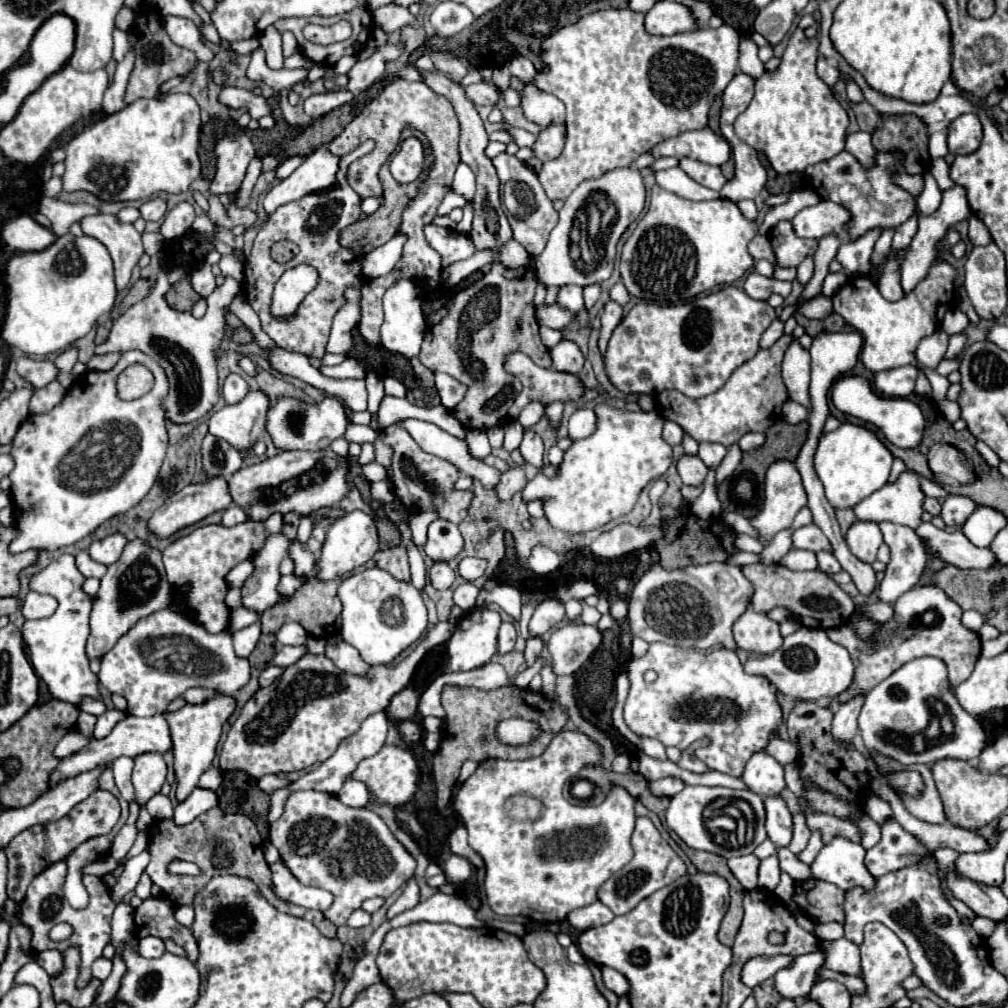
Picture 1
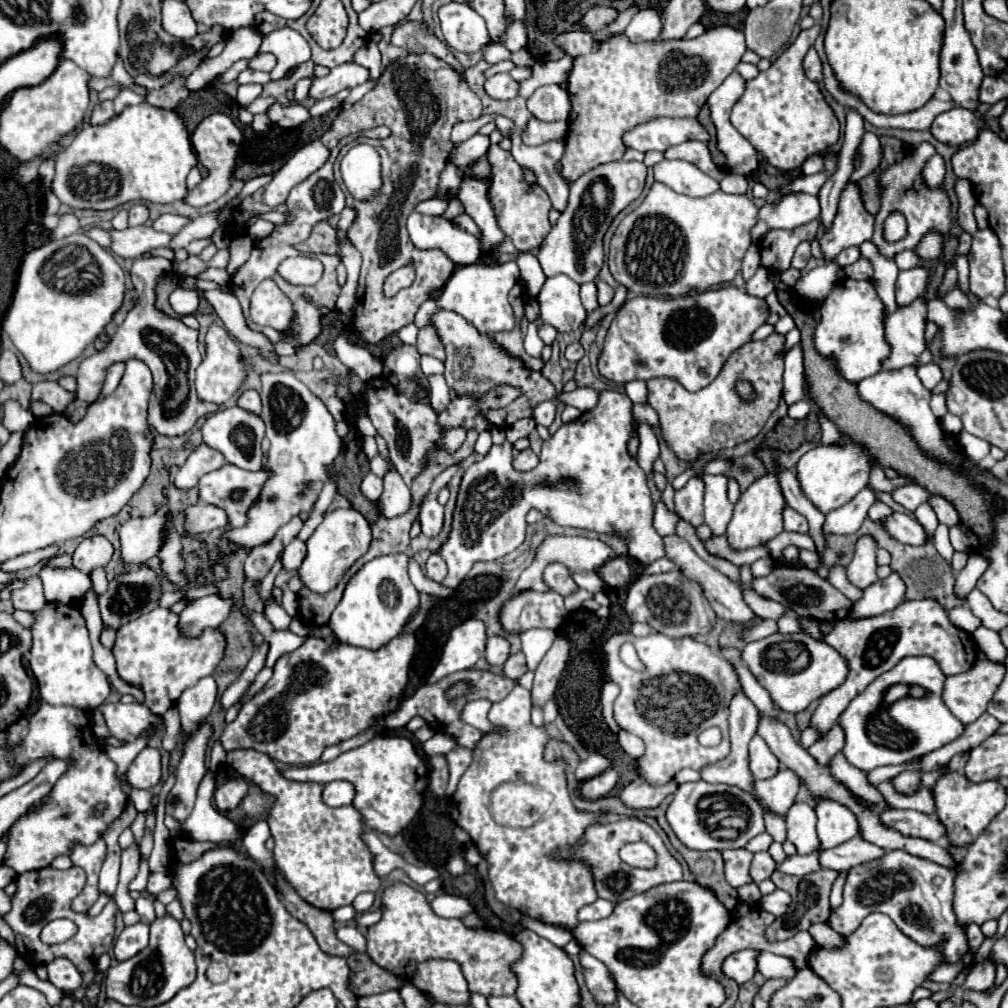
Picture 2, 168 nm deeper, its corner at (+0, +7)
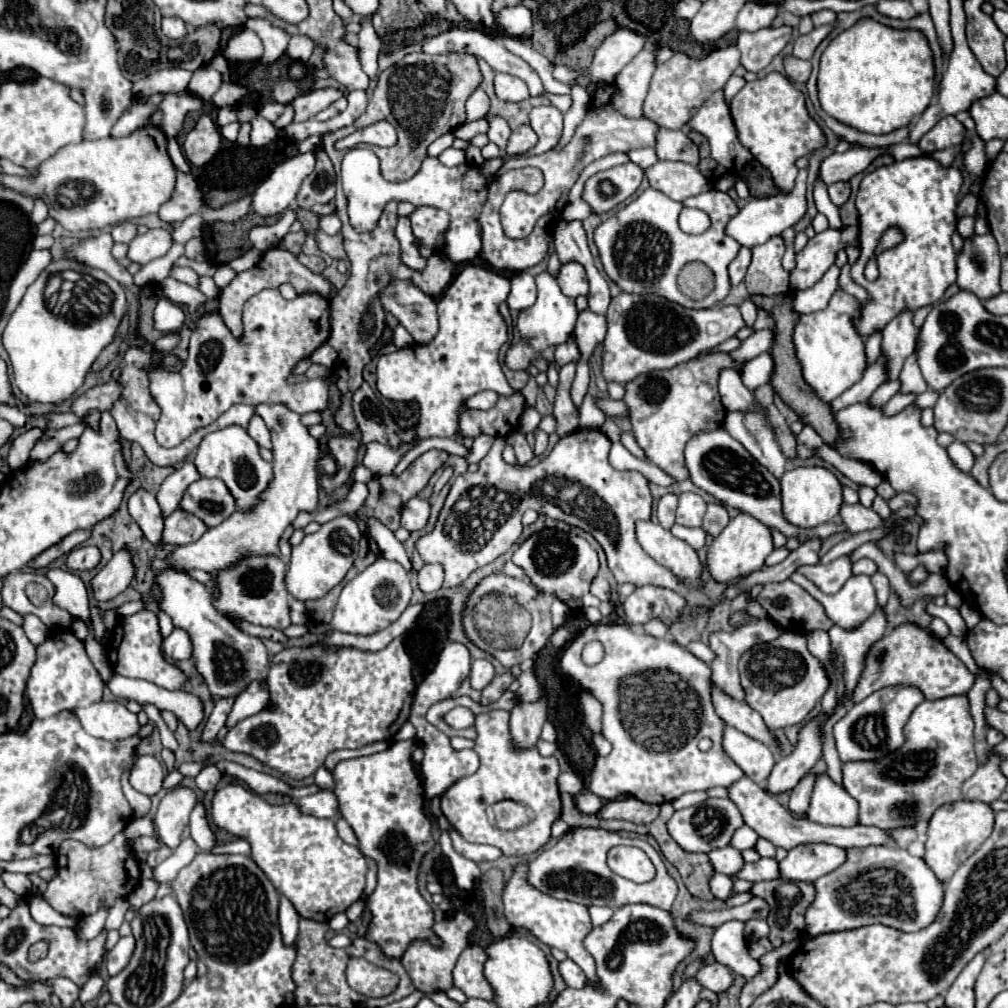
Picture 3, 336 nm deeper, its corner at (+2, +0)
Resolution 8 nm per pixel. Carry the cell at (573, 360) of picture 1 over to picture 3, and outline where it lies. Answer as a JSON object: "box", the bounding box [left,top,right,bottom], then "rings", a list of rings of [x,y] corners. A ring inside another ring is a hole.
{"box":[554,339,580,367],"rings":[[[572,339],[558,345],[556,351],[554,351],[554,363],[558,367],[562,367],[562,365],[566,365],[570,361],[578,361],[578,359],[580,359],[580,351],[578,351],[578,345]]]}

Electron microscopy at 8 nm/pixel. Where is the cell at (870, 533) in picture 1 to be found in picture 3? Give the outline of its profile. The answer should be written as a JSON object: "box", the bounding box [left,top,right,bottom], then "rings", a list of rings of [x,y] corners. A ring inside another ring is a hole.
{"box":[790,573,878,629],"rings":[[[800,573],[790,575],[790,579],[802,585],[810,595],[814,595],[814,599],[824,605],[830,621],[842,629],[860,627],[878,609],[876,593],[868,575],[850,577],[836,595],[824,595],[812,581],[808,581]]]}

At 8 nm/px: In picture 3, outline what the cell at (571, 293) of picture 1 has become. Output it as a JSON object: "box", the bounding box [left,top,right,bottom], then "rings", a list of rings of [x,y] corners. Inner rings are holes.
{"box":[504,273,578,371],"rings":[[[540,273],[536,277],[536,283],[538,283],[538,299],[536,299],[536,303],[532,307],[528,307],[528,309],[522,309],[520,315],[518,315],[518,321],[516,321],[516,329],[520,333],[520,341],[512,343],[510,349],[506,351],[506,357],[504,357],[504,365],[508,369],[512,369],[512,371],[528,369],[532,359],[536,355],[540,355],[544,349],[568,341],[572,331],[574,331],[574,323],[578,319],[578,311],[576,311],[574,299],[566,297],[560,291],[558,281],[554,277],[550,277],[548,273]]]}

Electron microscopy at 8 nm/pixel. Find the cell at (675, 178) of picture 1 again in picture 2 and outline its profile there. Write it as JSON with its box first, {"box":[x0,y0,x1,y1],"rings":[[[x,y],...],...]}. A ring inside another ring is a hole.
{"box":[654,160,720,196],"rings":[[[662,160],[654,166],[656,182],[670,186],[678,194],[686,196],[708,196],[714,194],[720,184],[698,170],[694,164],[686,160]]]}

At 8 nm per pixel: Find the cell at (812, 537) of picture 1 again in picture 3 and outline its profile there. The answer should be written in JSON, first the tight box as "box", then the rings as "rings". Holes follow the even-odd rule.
{"box":[684,429,832,537],"rings":[[[712,429],[712,431],[700,431],[690,439],[684,451],[686,457],[686,469],[690,473],[690,479],[696,487],[712,495],[718,503],[726,507],[734,507],[740,513],[748,513],[756,517],[758,521],[766,523],[768,527],[774,527],[782,531],[786,537],[792,535],[804,535],[804,537],[828,537],[832,535],[832,525],[824,523],[816,529],[800,529],[790,525],[782,517],[782,501],[780,501],[780,481],[766,471],[734,437],[730,437],[724,429]]]}

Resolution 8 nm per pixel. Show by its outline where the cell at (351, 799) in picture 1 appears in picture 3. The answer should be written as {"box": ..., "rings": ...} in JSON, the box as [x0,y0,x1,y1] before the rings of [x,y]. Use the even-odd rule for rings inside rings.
{"box":[296,791,338,819],"rings":[[[318,791],[314,795],[296,799],[296,807],[304,815],[314,815],[320,819],[334,819],[338,815],[338,799],[332,791]]]}

